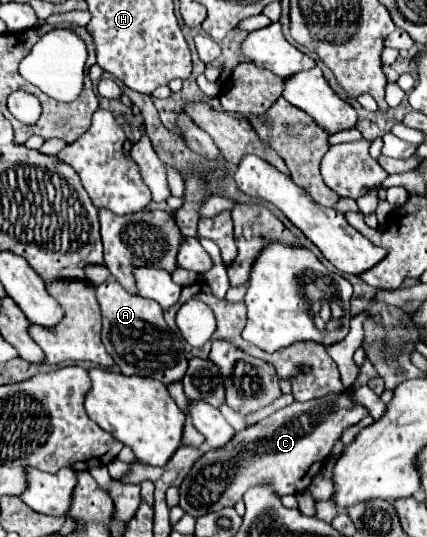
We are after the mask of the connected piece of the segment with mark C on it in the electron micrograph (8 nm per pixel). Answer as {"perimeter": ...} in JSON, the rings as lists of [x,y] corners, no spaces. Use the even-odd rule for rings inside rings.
{"perimeter":[[[351,389],[305,403],[295,401],[263,421],[237,431],[227,445],[205,451],[181,483],[179,505],[185,513],[199,517],[223,507],[233,507],[243,499],[247,489],[257,485],[269,485],[279,497],[305,491],[309,479],[321,469],[325,455],[329,455],[343,429],[359,423],[365,415],[369,415],[369,411],[353,399]]]}

